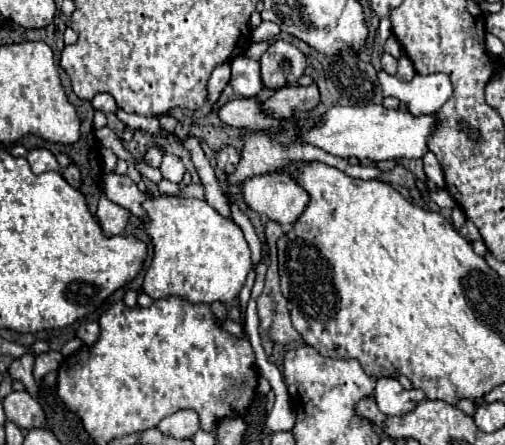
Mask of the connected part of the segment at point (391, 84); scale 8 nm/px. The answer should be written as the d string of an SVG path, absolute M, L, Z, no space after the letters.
M380 69L378 81L382 85L384 97L388 95L398 97L402 103L406 103L412 115L436 113L452 97L450 79L444 73L432 73L432 75L416 73L412 81L402 83L396 77L388 75L384 69Z

